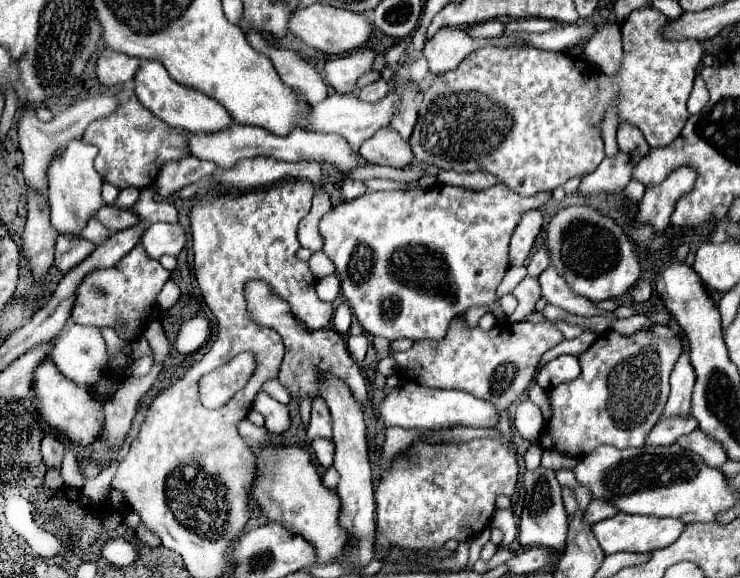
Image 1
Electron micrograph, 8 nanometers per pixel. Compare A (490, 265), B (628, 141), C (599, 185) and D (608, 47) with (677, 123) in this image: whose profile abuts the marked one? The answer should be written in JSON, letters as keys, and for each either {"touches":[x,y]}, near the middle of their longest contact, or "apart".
{"A":{"touches":[521,194]},"B":{"touches":[640,131]},"C":{"touches":[596,167]},"D":{"touches":[621,62]}}

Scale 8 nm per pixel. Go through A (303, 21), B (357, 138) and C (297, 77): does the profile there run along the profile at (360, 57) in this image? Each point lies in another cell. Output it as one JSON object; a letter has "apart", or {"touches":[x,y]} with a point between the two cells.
{"A":{"touches":[345,53]},"B":{"touches":[344,93]},"C":{"touches":[325,80]}}

